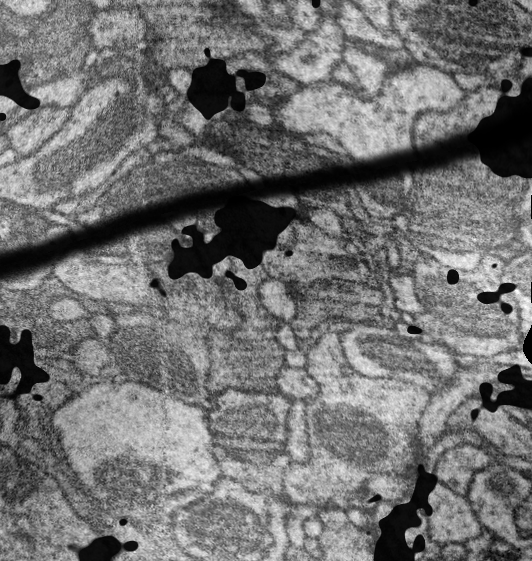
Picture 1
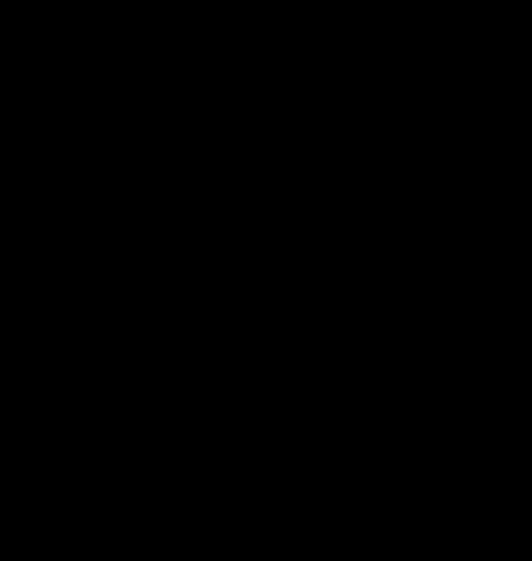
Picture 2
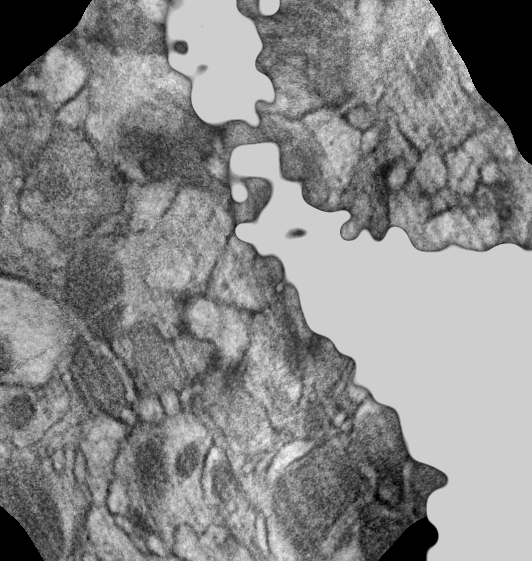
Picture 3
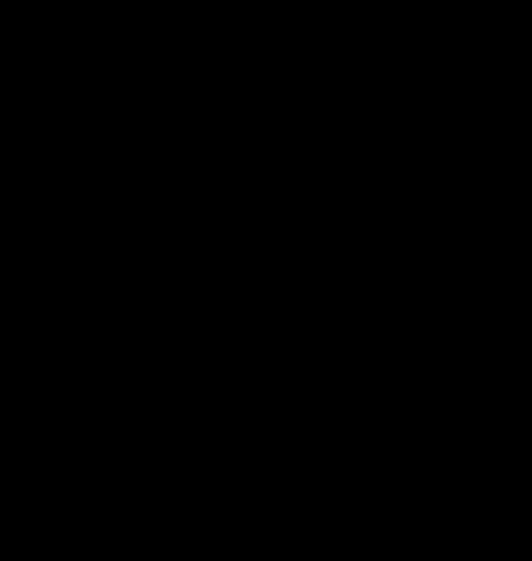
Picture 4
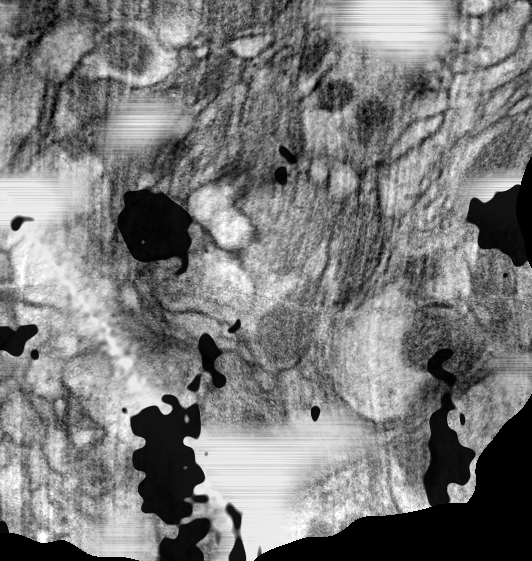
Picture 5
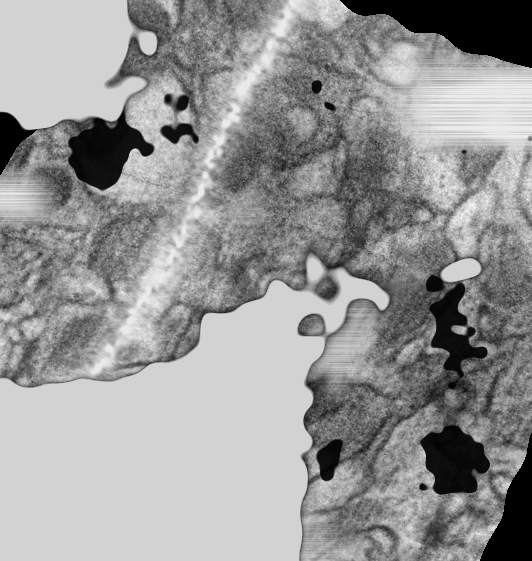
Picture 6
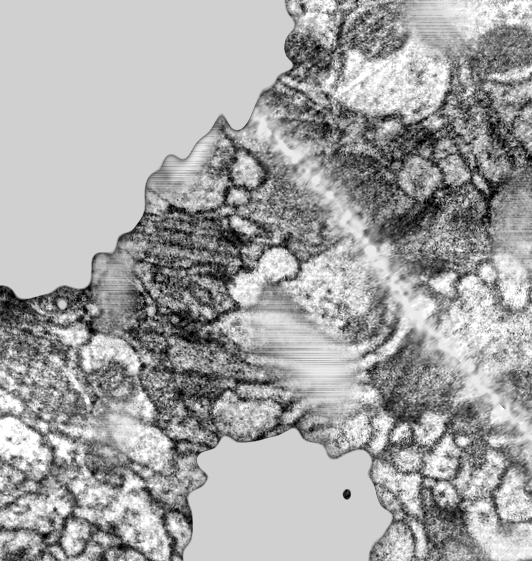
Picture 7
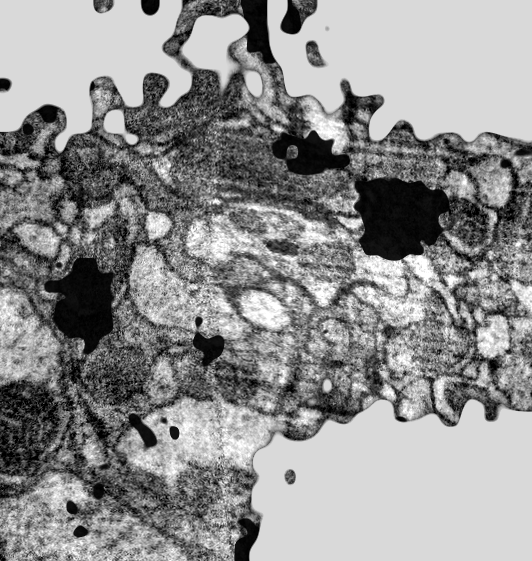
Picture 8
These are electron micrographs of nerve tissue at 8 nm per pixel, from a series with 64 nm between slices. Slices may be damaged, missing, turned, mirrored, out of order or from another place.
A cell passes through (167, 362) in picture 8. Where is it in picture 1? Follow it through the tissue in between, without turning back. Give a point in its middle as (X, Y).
(93, 358)

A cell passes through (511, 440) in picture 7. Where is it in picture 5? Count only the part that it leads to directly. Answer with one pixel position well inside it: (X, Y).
(61, 405)

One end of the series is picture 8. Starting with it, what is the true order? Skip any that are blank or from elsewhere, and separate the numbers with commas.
8, 1, 6, 3, 5, 7

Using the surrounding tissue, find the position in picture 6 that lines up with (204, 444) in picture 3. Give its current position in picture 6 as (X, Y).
(149, 354)

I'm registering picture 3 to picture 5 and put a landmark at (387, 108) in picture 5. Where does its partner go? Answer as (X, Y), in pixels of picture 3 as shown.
(149, 480)

